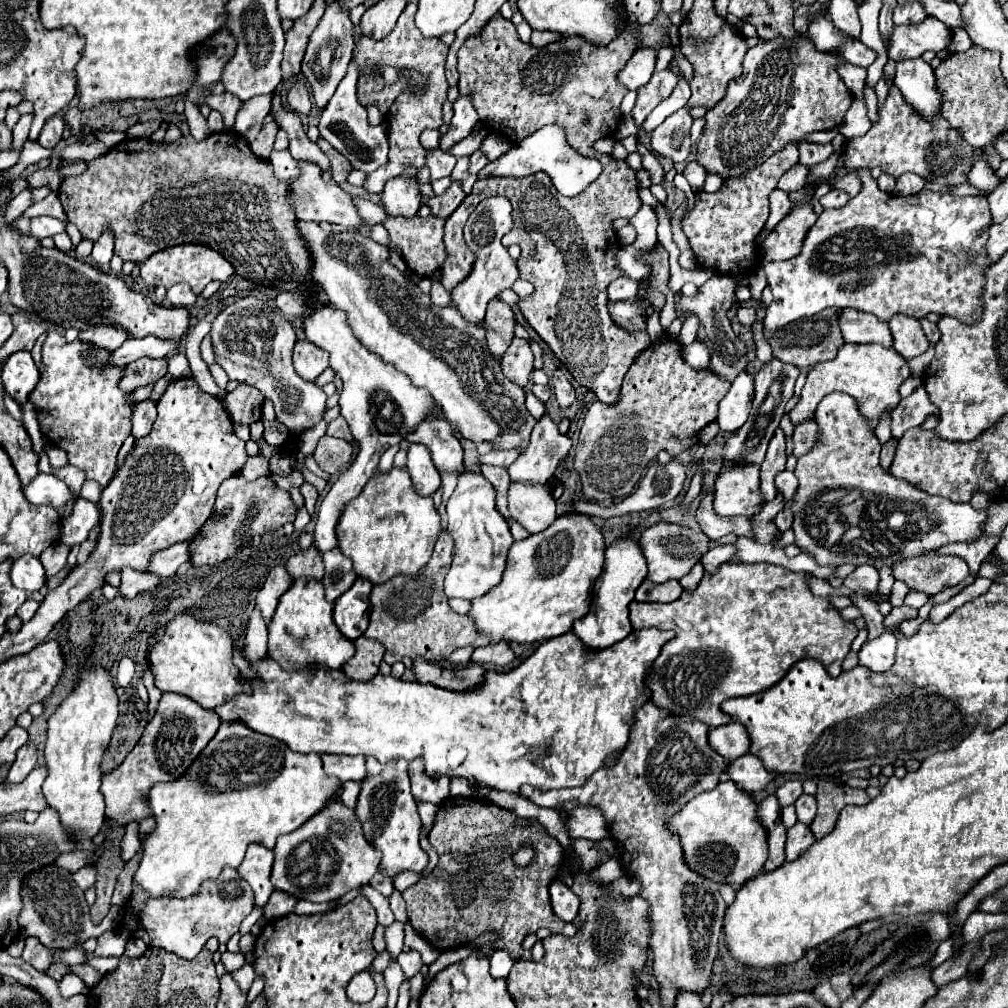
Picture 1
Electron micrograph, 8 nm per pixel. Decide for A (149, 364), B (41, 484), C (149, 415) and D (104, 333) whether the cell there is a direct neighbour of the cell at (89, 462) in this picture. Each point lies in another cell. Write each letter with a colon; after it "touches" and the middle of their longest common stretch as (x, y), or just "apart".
A: touches (120, 380)
B: apart
C: touches (130, 417)
D: touches (94, 345)

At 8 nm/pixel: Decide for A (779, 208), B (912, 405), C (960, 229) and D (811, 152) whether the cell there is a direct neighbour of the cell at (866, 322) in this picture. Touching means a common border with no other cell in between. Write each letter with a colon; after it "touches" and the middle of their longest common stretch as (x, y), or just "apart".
A: apart
B: apart
C: touches (866, 312)
D: apart

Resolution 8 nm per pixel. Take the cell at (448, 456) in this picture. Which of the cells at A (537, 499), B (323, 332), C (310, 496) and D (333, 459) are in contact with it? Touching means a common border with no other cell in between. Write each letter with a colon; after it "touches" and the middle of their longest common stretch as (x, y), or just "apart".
A: apart
B: touches (425, 421)
C: apart
D: apart

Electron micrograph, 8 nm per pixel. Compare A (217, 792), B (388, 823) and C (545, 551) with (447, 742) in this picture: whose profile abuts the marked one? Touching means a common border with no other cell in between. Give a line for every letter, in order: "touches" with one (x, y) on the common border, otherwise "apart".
A: touches (271, 737)
B: touches (397, 761)
C: touches (556, 635)

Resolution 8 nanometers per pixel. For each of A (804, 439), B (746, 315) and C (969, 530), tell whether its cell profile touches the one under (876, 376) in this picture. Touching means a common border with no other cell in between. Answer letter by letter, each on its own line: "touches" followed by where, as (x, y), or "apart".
A: touches (803, 420)
B: apart
C: touches (854, 400)

